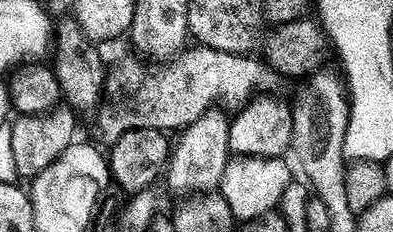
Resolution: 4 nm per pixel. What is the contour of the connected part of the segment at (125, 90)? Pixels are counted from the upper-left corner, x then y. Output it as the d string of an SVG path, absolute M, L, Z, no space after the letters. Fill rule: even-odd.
M199 44L184 48L173 60L164 63L146 63L141 59L132 61L131 58L125 57L114 69L112 66L105 74L104 94L95 110L97 133L106 143L112 143L127 131L135 131L136 128L181 131L195 123L201 115L218 103L229 111L241 110L258 94L272 94L277 91L275 89L283 82L282 75L277 73L266 60L256 61L255 58L256 56L243 53L215 51L211 47Z

